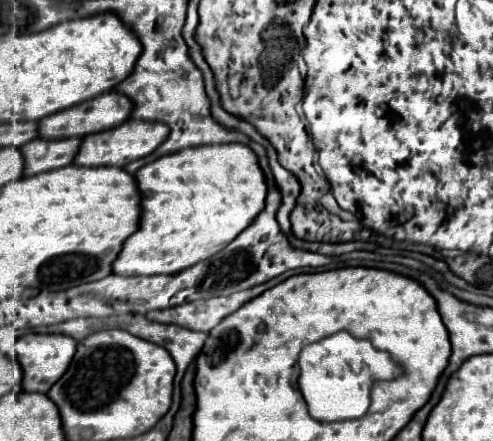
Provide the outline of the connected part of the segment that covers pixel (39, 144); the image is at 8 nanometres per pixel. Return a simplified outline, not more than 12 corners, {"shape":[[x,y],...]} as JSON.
{"shape":[[30,140],[20,148],[24,176],[70,166],[74,140]]}

